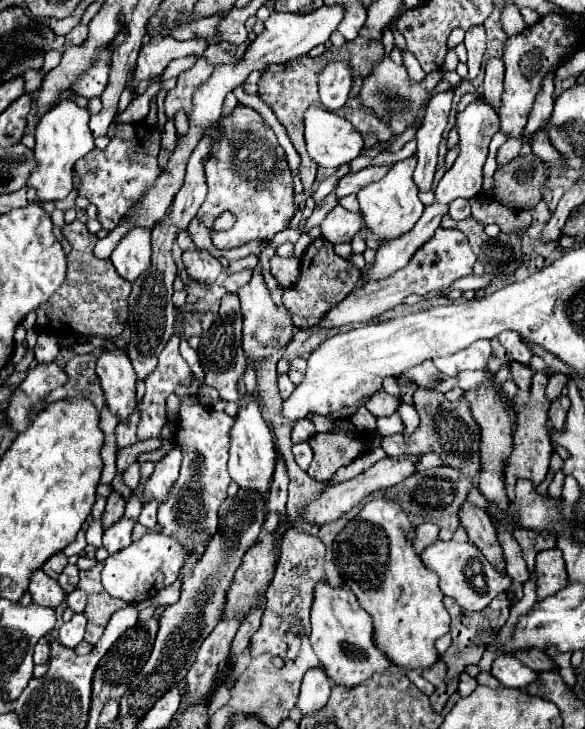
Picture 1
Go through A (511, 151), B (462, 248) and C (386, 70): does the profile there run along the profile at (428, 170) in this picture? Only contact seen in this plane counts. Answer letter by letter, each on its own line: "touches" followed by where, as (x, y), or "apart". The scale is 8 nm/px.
A: apart
B: apart
C: touches (427, 104)

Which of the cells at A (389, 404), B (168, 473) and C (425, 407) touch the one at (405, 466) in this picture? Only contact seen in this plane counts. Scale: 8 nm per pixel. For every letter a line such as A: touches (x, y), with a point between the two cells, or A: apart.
A: apart
B: apart
C: touches (409, 453)

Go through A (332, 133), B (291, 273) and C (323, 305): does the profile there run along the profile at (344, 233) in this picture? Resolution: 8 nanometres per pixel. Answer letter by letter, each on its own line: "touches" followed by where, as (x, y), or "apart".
A: apart
B: apart
C: touches (327, 241)

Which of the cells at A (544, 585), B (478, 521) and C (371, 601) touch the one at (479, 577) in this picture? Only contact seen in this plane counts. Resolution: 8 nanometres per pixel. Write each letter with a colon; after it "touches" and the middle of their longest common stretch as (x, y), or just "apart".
A: apart
B: touches (486, 558)
C: touches (433, 573)

